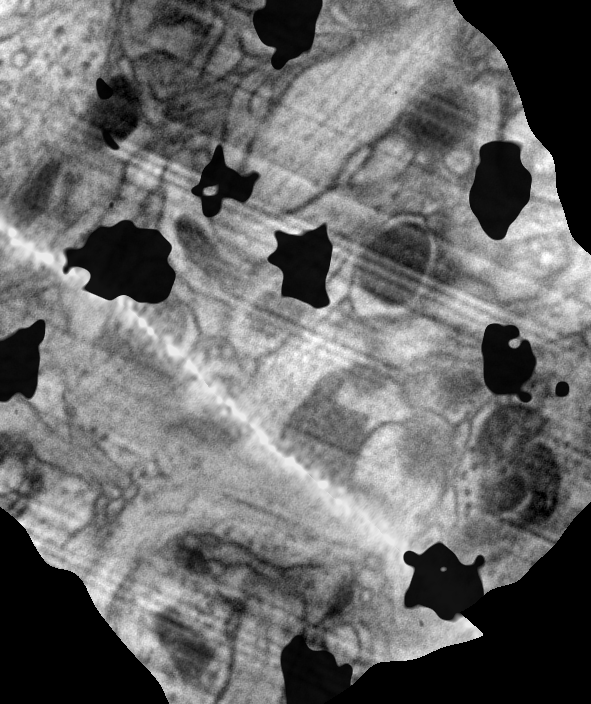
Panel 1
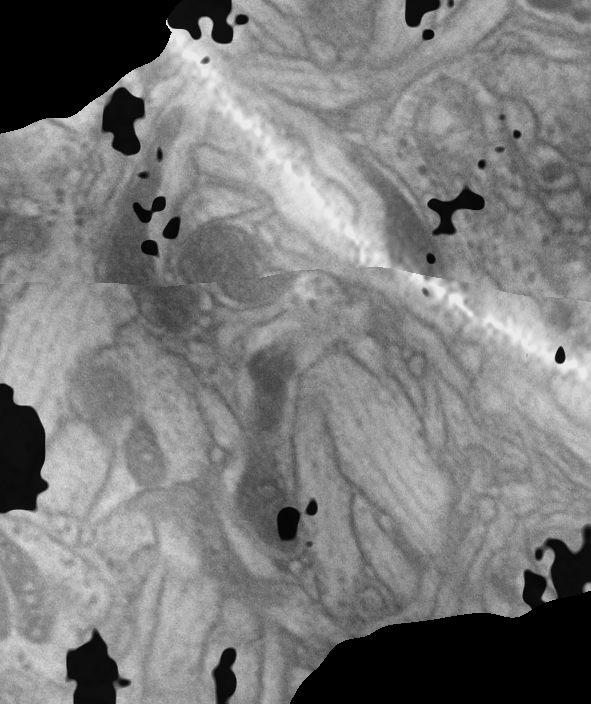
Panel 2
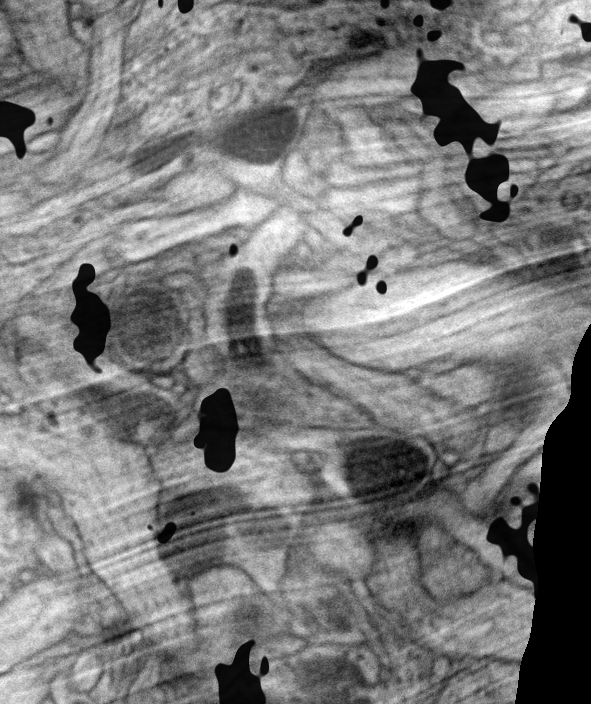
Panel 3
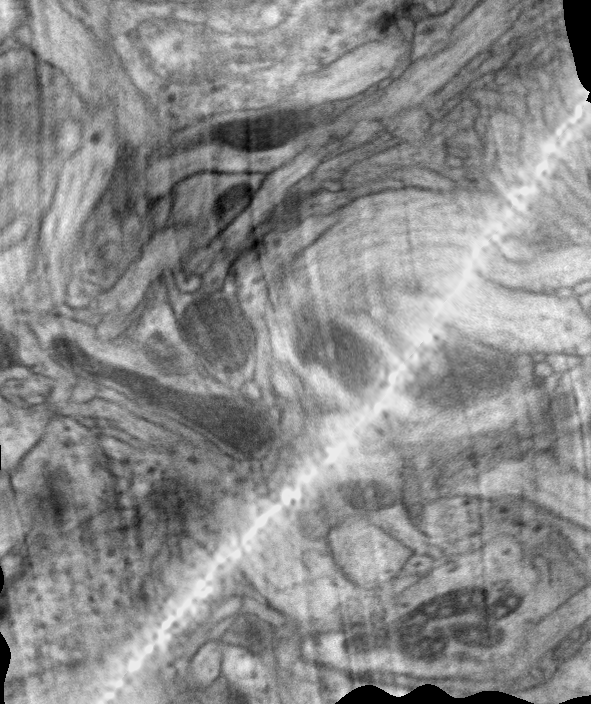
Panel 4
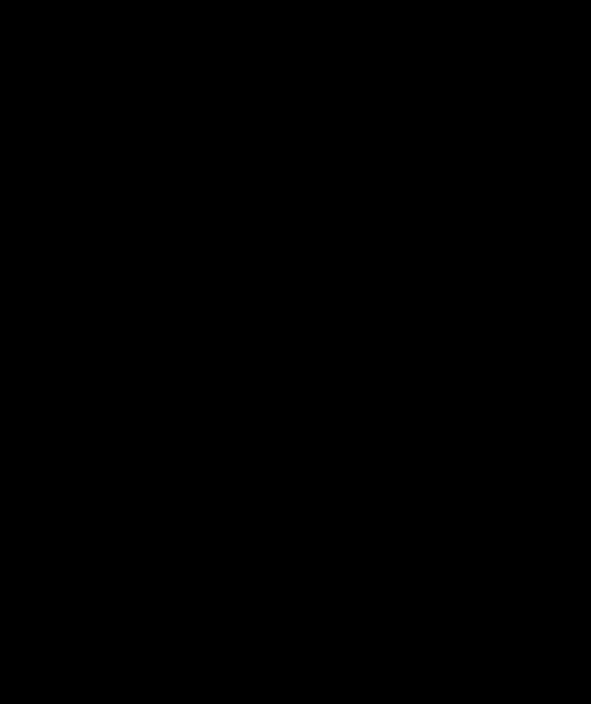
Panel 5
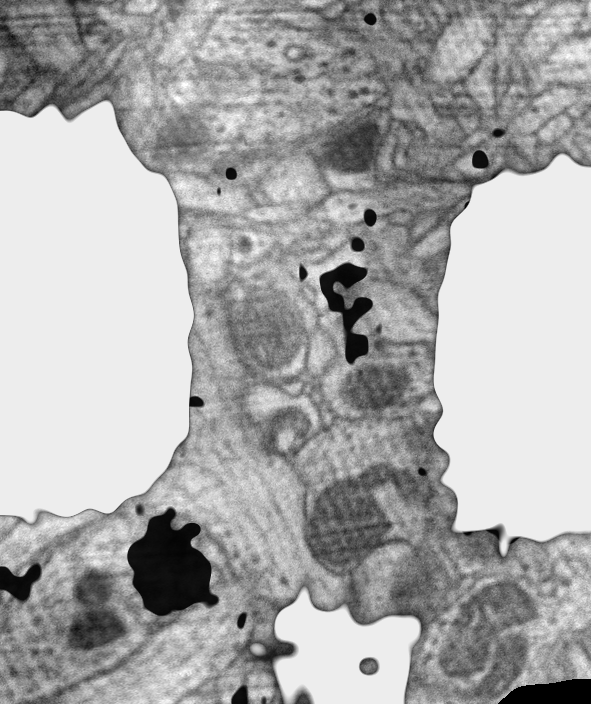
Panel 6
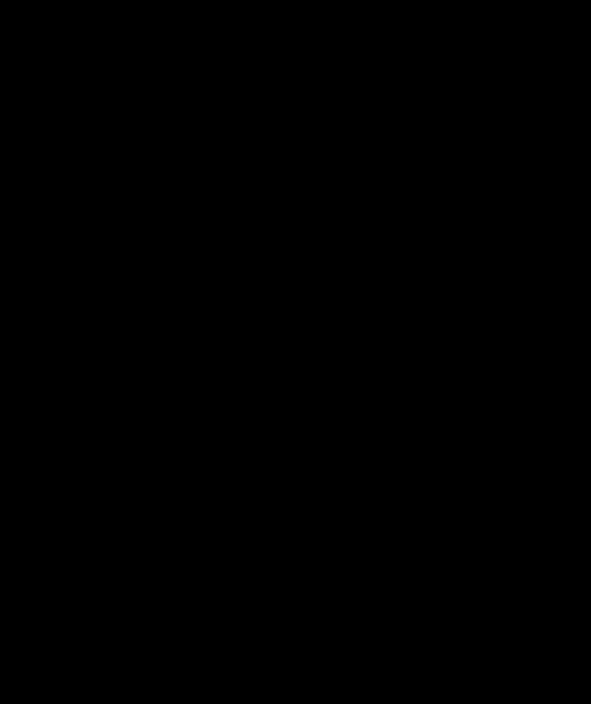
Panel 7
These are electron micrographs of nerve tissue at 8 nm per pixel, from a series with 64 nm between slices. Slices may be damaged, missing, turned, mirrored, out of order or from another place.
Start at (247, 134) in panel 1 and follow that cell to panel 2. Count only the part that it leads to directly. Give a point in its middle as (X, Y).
(371, 355)

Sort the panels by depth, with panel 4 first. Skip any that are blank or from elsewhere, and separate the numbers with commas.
4, 2, 3, 1, 6

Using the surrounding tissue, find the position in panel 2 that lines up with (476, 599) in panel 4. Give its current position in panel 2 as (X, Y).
(32, 597)

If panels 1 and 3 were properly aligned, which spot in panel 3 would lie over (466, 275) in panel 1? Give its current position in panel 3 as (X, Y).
(416, 532)

